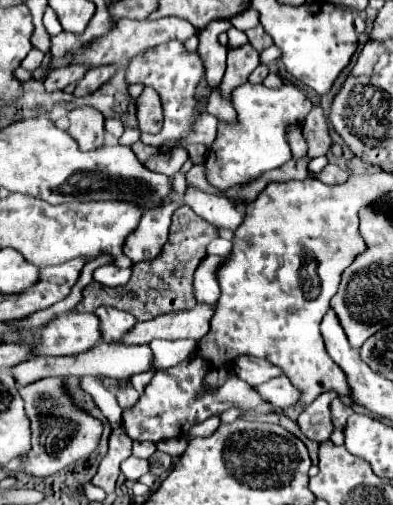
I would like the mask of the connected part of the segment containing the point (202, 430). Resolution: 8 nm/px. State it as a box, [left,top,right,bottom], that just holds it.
[190,416,220,438]

